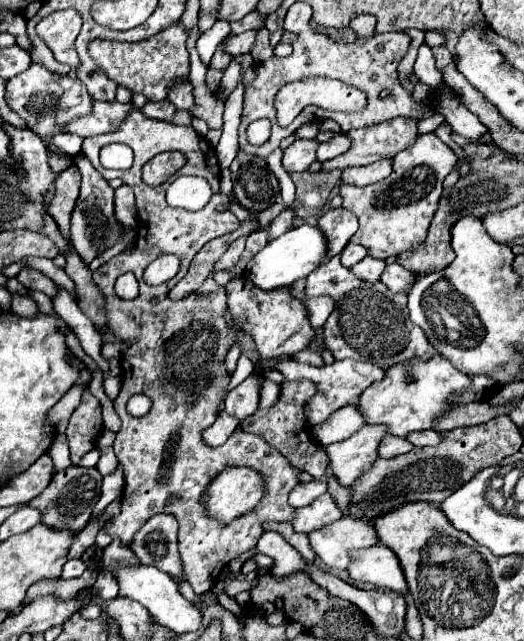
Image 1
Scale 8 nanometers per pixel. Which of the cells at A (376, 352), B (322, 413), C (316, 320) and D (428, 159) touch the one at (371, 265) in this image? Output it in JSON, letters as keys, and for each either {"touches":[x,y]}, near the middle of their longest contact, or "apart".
{"A":{"touches":[360,278]},"B":"apart","C":"apart","D":{"touches":[375,257]}}

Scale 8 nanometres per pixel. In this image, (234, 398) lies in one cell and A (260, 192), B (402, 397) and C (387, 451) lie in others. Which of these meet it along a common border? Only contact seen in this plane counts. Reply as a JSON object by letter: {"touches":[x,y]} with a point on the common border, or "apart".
{"A":"apart","B":"apart","C":"apart"}

